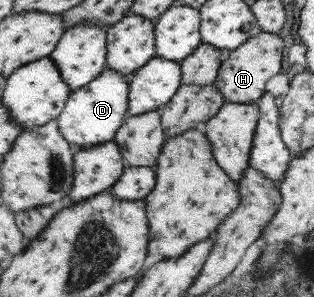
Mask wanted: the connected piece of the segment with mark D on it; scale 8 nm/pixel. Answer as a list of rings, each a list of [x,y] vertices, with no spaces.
[[[106,68],[92,83],[72,92],[65,111],[57,120],[62,136],[74,148],[80,150],[115,141],[118,132],[128,118],[132,75],[125,75],[117,70]]]

